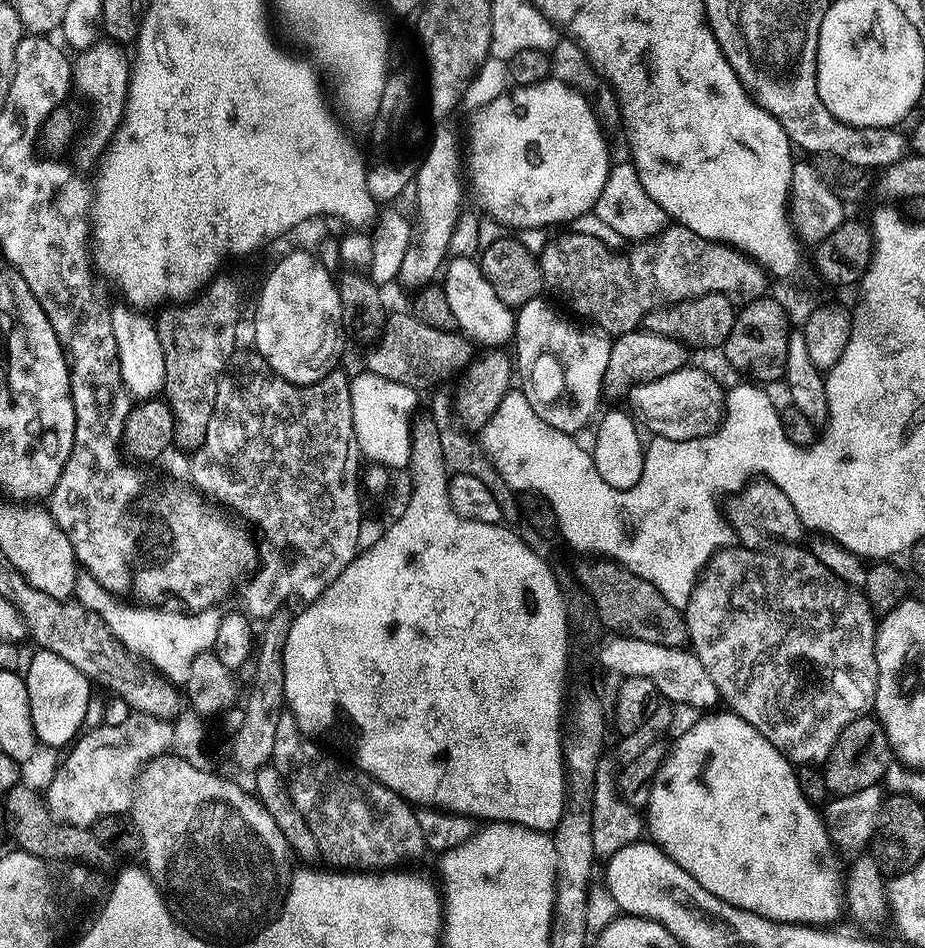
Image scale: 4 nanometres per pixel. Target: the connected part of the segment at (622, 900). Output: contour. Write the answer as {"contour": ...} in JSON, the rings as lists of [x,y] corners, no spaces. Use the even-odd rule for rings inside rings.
{"contour":[[[651,842],[631,844],[609,857],[606,864],[608,869],[604,872],[604,880],[608,883],[608,892],[613,902],[620,907],[619,911],[630,916],[645,916],[648,920],[657,920],[659,924],[674,912],[694,912],[694,906],[704,889],[694,877],[686,874],[686,870],[682,870],[682,866],[678,866],[678,862],[664,855],[662,849]]]}

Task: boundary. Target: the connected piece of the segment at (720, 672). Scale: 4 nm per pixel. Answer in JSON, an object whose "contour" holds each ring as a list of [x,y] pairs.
{"contour":[[[825,562],[818,563],[818,568],[784,568],[784,616],[738,616],[738,612],[712,612],[712,602],[698,602],[698,592],[690,594],[690,602],[682,609],[684,621],[688,627],[691,651],[696,653],[702,666],[706,666],[710,678],[714,678],[714,686],[720,692],[720,700],[728,703],[725,705],[736,715],[750,722],[750,726],[758,729],[787,760],[791,760],[796,766],[823,765],[834,742],[838,742],[838,734],[847,724],[865,715],[876,702],[878,670],[880,669],[876,661],[877,617],[868,604],[868,599],[864,597],[863,591],[851,592],[830,569],[832,568]]]}

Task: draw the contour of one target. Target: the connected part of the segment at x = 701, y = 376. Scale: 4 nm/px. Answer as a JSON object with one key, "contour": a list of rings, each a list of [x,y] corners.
{"contour":[[[685,366],[674,374],[666,374],[646,384],[637,384],[630,393],[630,401],[644,419],[643,427],[657,436],[672,436],[677,440],[698,440],[710,436],[724,418],[725,389],[703,367]]]}

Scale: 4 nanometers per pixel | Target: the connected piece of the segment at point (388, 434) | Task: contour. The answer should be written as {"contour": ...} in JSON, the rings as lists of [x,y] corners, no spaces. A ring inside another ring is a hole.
{"contour":[[[364,370],[361,376],[351,377],[350,410],[354,422],[356,446],[361,457],[373,465],[383,465],[388,470],[407,469],[410,449],[408,448],[408,408],[418,402],[417,389],[410,384],[394,382],[378,374]]]}

